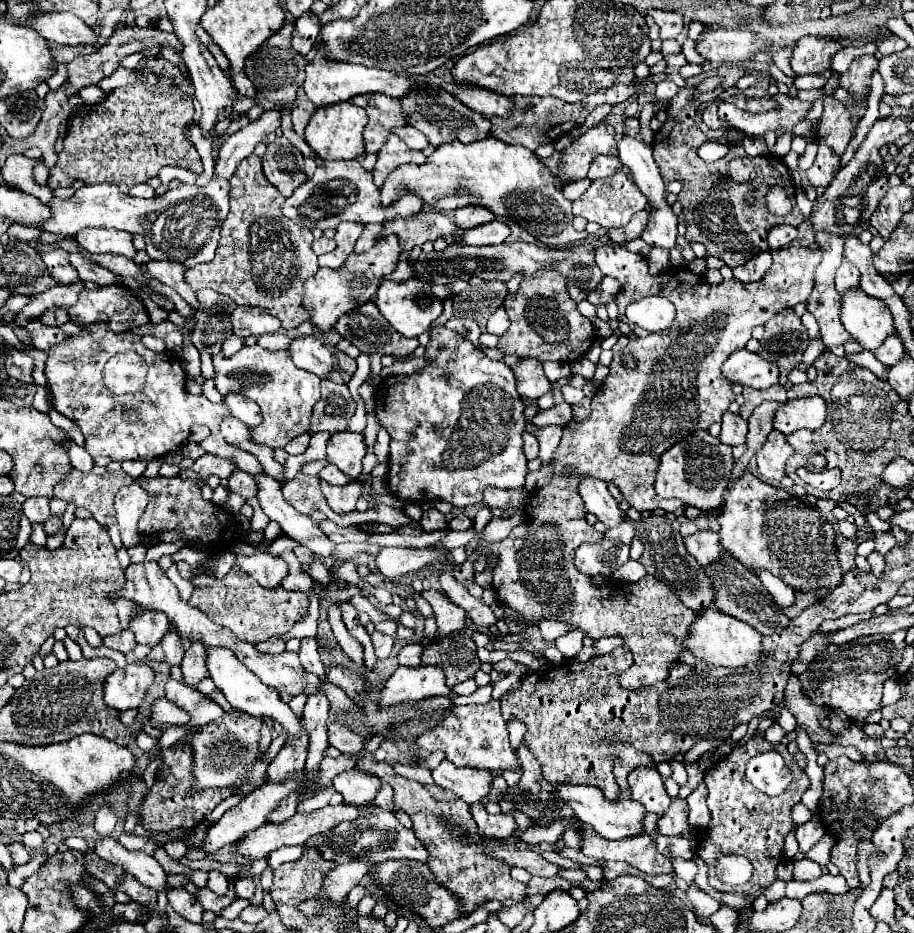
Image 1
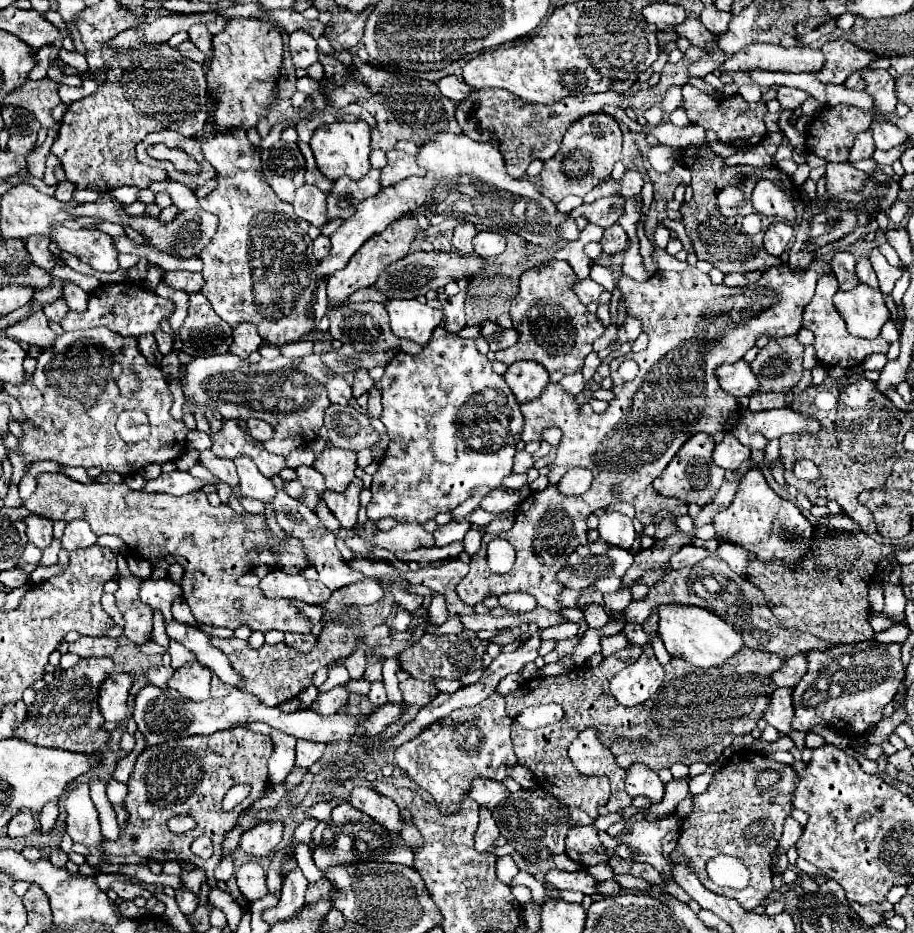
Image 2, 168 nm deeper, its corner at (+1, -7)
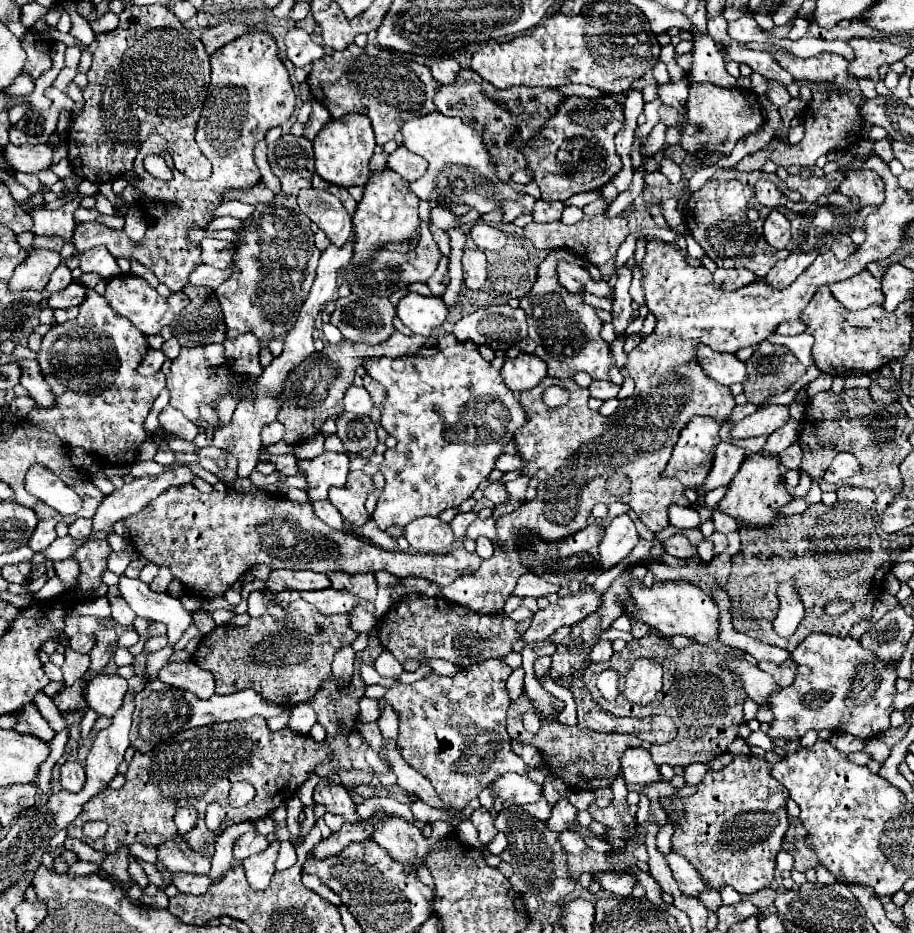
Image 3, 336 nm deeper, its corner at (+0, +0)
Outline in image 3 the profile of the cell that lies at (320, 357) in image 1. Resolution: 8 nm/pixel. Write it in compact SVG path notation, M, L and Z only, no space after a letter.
M350 385L346 389L346 393L344 393L344 409L346 411L362 417L362 415L370 415L370 407L372 407L372 399L364 387Z

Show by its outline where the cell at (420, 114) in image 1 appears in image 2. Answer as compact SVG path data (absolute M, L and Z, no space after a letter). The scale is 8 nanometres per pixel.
M321 54L321 64L325 68L325 80L333 84L345 84L345 80L357 80L371 88L373 96L365 100L357 100L377 122L371 132L371 148L379 148L383 152L393 150L399 140L411 140L415 144L423 144L431 136L439 132L461 134L461 128L455 120L455 104L441 96L435 82L427 78L417 78L417 74L393 74L383 68L373 68L369 62L361 62L359 56L353 56L351 66L343 66L339 60Z

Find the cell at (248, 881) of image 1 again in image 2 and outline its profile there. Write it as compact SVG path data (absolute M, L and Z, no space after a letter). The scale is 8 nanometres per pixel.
M247 862L243 864L237 872L237 886L241 890L241 894L253 902L253 900L259 900L263 898L269 890L267 890L267 884L265 884L265 870L257 864L257 862Z

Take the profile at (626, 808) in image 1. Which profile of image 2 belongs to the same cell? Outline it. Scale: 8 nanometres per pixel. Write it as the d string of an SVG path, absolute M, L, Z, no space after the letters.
M669 816L661 820L661 824L653 824L647 820L635 820L631 832L623 838L623 842L631 848L633 858L637 862L647 862L657 868L661 874L669 874L673 878L673 864L663 856L661 840L669 830L677 830L681 820L677 816Z

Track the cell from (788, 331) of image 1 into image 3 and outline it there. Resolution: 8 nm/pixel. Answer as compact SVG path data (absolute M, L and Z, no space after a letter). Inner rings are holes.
M762 341L754 355L746 361L748 381L744 383L744 395L750 403L760 405L768 395L788 391L794 381L806 373L806 367L784 345L772 345ZM782 365L782 369L774 369Z

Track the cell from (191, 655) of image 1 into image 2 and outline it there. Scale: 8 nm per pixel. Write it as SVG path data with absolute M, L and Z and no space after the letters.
M191 662L177 668L167 686L193 702L201 702L209 698L209 682L211 682L209 668L201 666L199 662Z

